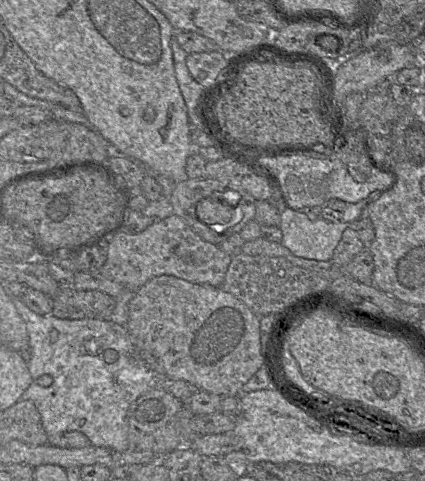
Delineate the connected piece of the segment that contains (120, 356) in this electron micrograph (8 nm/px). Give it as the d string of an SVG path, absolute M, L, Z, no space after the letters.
M15 297L11 299L26 324L31 351L31 359L27 367L32 383L24 391L20 400L30 400L35 404L47 437L77 431L83 433L91 445L116 451L127 450L127 410L133 401L153 388L153 372L137 360L137 350L131 343L127 327L117 325L111 320L66 320L51 314L38 315L31 311L22 299Z

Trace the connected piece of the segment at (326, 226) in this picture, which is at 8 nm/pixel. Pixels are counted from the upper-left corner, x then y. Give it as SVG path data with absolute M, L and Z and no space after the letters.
M287 207L281 213L281 244L297 257L318 261L332 259L347 222L331 222L318 214L306 214Z

